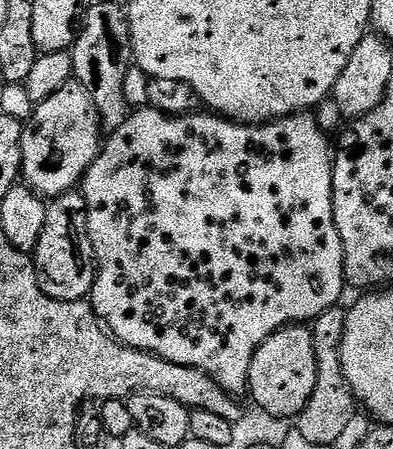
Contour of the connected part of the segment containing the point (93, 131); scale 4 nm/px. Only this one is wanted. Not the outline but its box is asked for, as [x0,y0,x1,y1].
[22,80,102,200]

